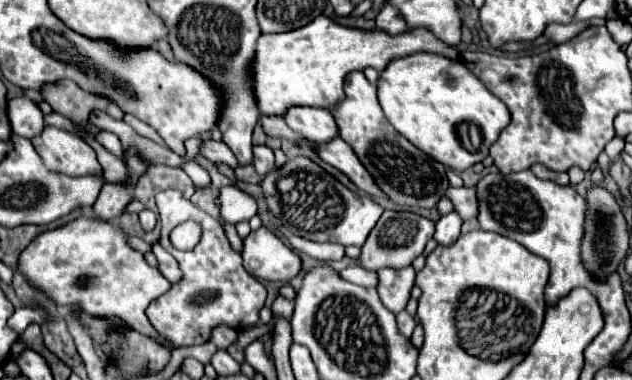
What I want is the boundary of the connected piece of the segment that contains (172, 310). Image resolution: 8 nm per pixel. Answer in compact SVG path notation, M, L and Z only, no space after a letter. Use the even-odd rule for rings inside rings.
M164 190L156 196L158 216L160 216L160 244L178 260L184 280L172 286L164 296L156 298L148 308L146 316L150 324L176 346L204 344L210 338L214 326L226 324L230 328L250 328L258 324L260 308L266 300L266 288L250 276L242 266L242 256L230 246L222 226L210 214L194 206L182 196L180 190ZM186 220L196 220L202 226L202 240L190 252L180 252L172 248L168 234L172 228Z

